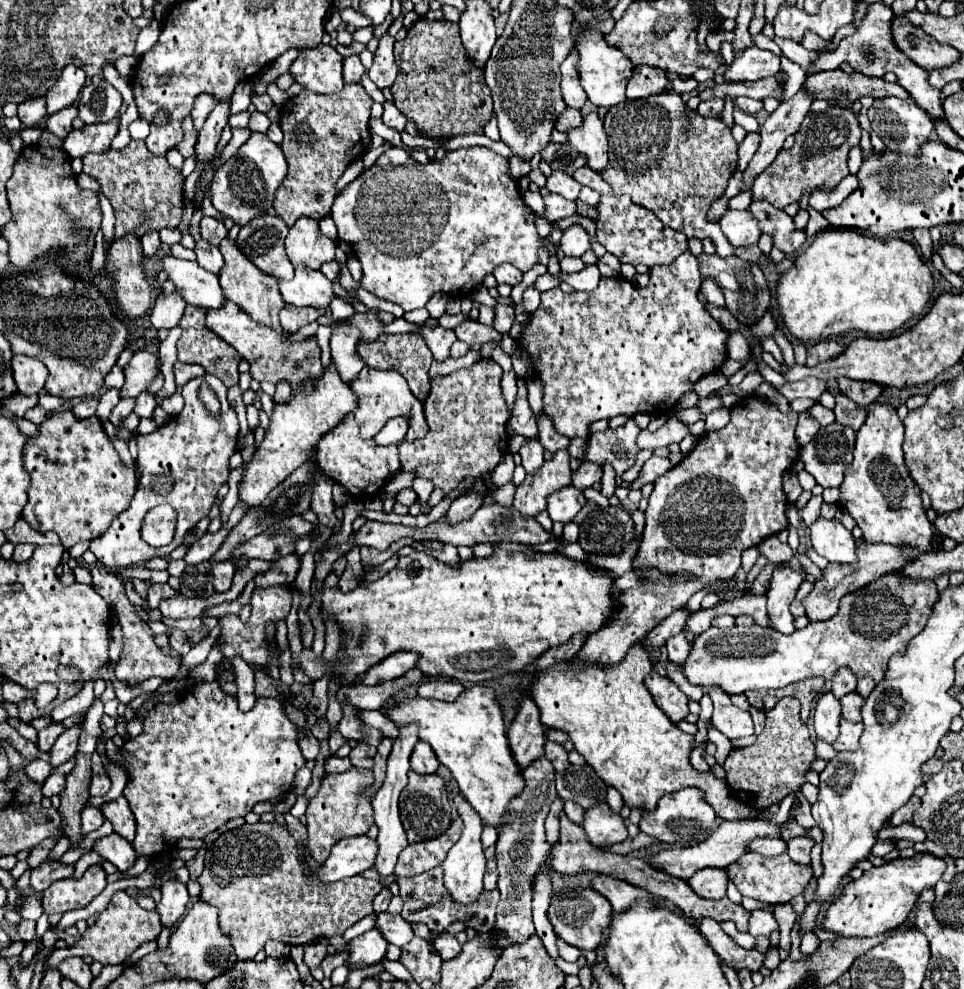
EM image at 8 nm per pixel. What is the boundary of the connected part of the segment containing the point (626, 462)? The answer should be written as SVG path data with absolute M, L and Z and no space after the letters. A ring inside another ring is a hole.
M629 418L615 430L595 432L587 440L587 452L583 460L595 462L599 466L609 462L615 468L617 476L623 476L623 472L635 464L635 454L639 452L639 448L635 446L635 438L639 436L639 432L641 428L633 418Z

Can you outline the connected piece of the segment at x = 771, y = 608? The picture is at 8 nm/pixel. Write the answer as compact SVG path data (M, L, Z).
M783 566L783 568L775 568L773 570L773 578L771 578L771 588L767 592L767 612L771 618L771 624L775 630L783 632L783 634L793 634L793 616L789 612L791 602L797 596L799 586L805 580L805 568L793 570L791 566Z

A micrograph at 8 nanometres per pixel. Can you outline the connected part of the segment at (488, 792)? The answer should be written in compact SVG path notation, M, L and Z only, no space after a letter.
M473 686L465 690L457 702L419 696L401 698L387 708L385 716L397 728L417 724L419 740L427 742L437 754L437 760L453 772L461 794L479 812L483 824L497 828L503 810L507 810L507 802L513 798L513 794L523 790L523 778L507 744L503 712L495 700L495 692L487 686Z

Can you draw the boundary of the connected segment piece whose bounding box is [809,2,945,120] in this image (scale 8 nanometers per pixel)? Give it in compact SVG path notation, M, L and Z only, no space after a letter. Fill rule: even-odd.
M875 2L875 4L869 4L869 10L867 10L867 16L861 24L861 28L853 34L853 36L847 36L841 40L839 48L835 52L825 52L825 54L819 54L817 60L811 62L809 66L809 72L811 74L819 74L819 72L827 72L827 70L835 70L841 62L847 62L853 66L855 72L861 72L861 74L867 74L867 76L877 76L881 78L885 72L893 72L897 76L897 82L909 92L909 96L915 100L915 104L919 108L923 108L933 120L945 120L945 112L943 112L943 102L941 102L941 90L933 88L929 82L927 82L927 76L929 72L915 66L915 62L911 58L907 58L897 46L895 46L895 40L893 40L893 34L891 34L891 24L893 24L893 12L889 6L885 6L883 2Z

